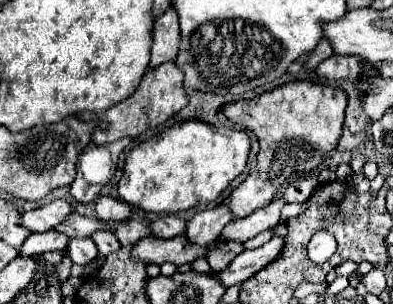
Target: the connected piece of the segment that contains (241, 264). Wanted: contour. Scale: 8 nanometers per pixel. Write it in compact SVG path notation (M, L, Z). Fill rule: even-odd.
M271 237L265 245L257 249L245 249L239 253L223 271L213 273L219 281L223 281L223 287L239 285L247 281L251 275L261 271L267 263L271 263L283 249L283 239L281 237Z

